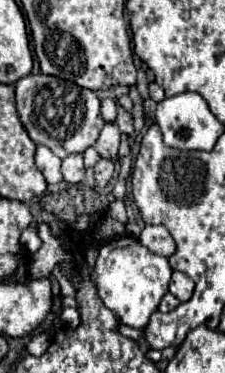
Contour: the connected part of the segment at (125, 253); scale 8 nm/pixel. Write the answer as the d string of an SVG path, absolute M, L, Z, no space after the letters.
M124 235L108 241L100 247L100 255L94 263L92 279L104 305L118 315L118 319L134 329L144 329L150 321L150 315L158 309L160 299L168 293L172 269L168 259L156 253L150 253L138 243L136 237Z

